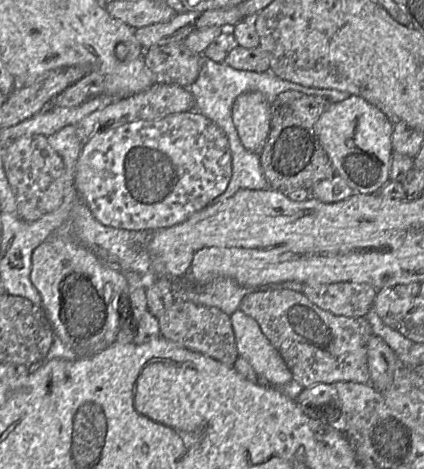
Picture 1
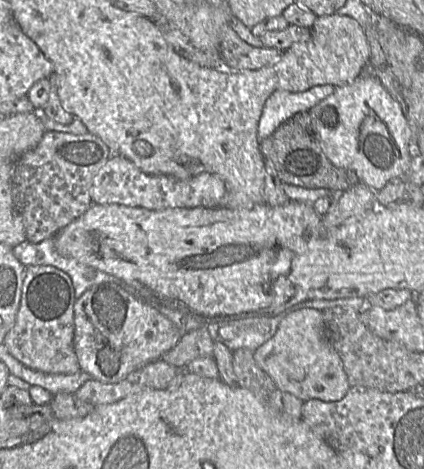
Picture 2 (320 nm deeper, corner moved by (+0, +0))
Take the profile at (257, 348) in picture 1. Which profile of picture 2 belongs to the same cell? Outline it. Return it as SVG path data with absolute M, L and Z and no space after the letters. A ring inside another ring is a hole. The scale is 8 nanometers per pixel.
M301 308L286 313L275 334L253 354L256 364L271 377L277 388L303 402L309 399L338 401L351 388L341 357L328 339L321 310Z

